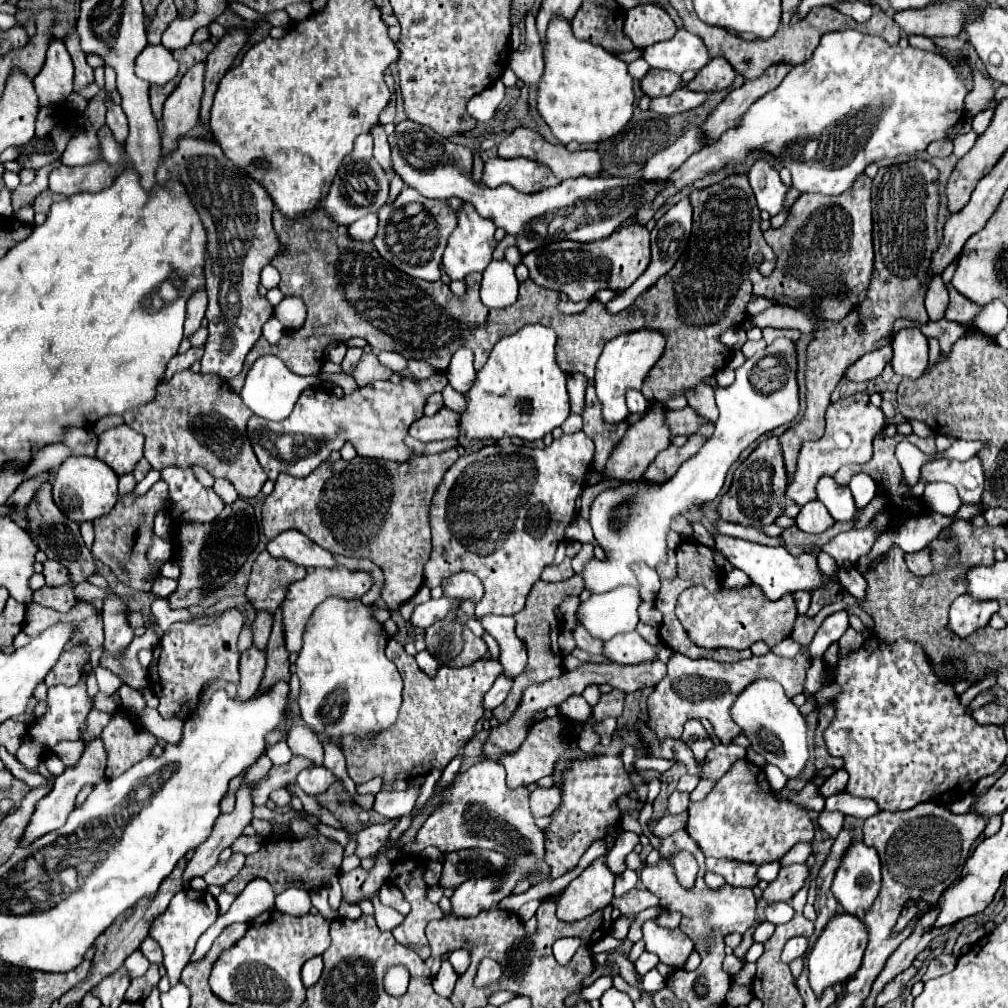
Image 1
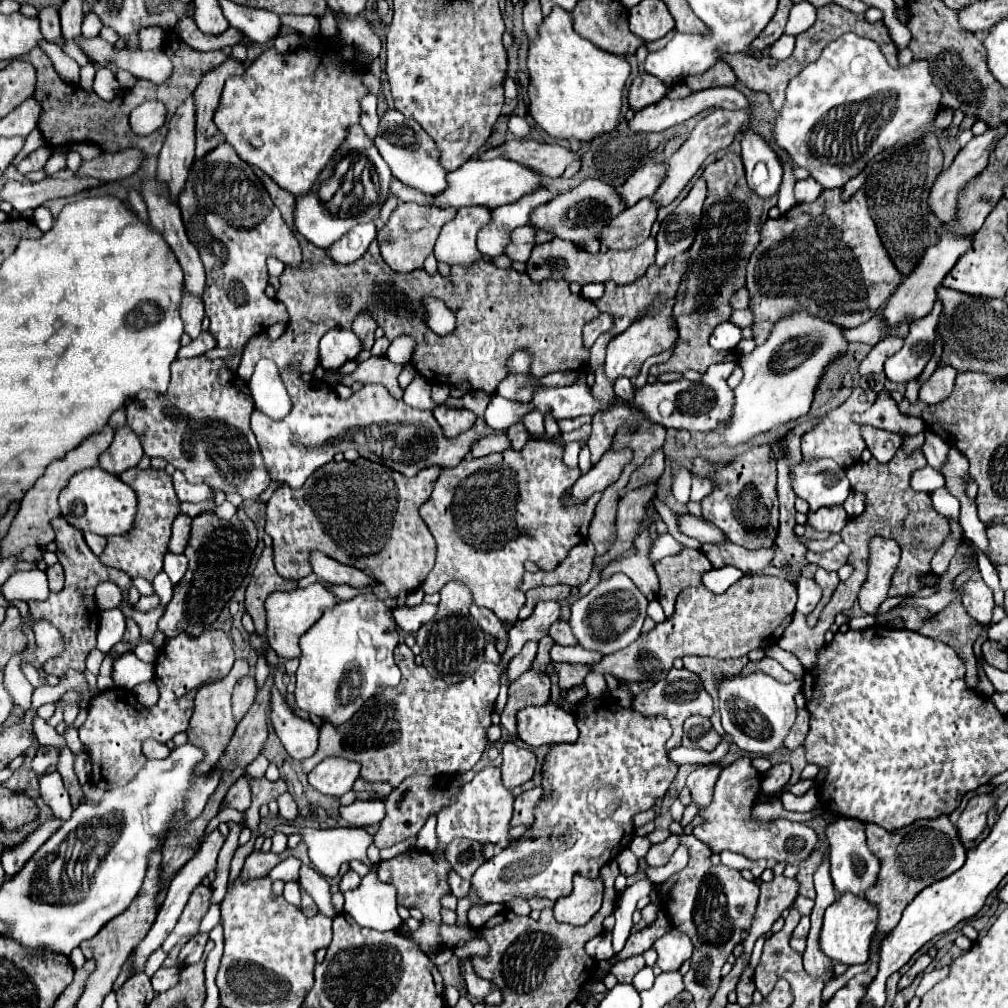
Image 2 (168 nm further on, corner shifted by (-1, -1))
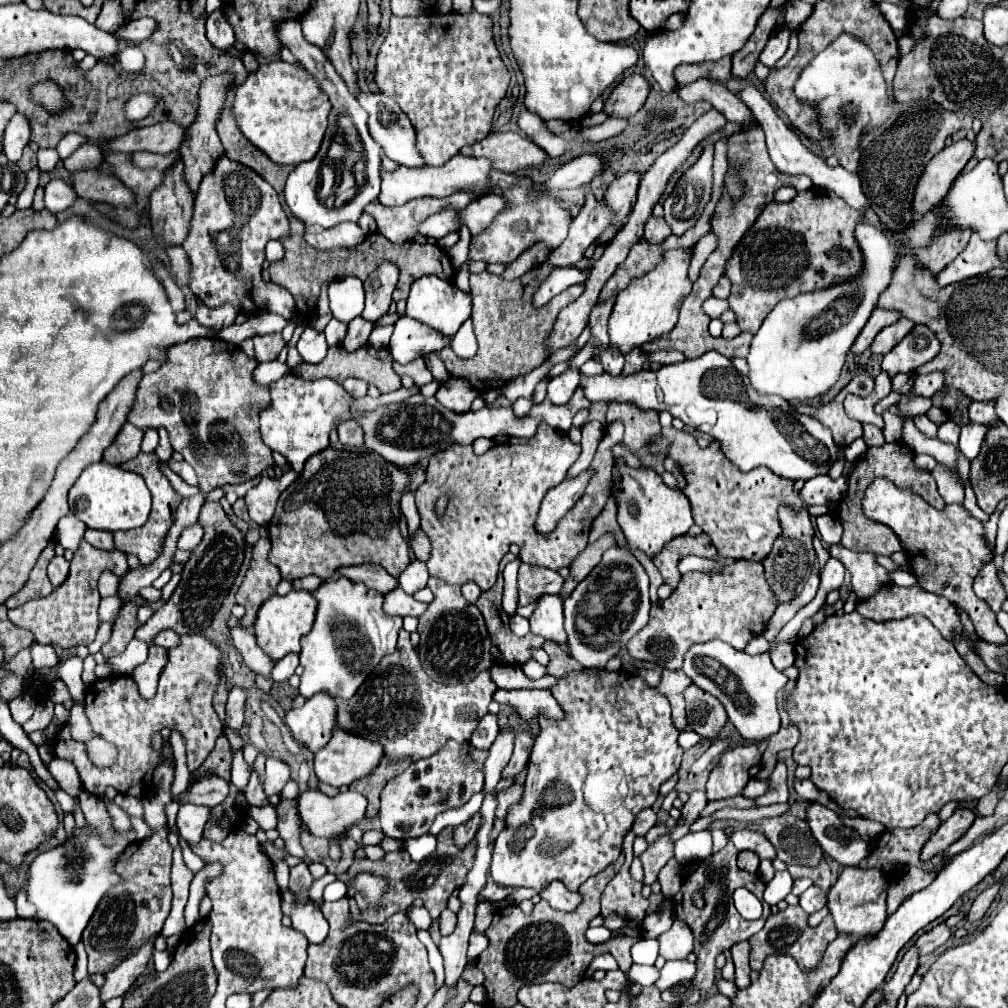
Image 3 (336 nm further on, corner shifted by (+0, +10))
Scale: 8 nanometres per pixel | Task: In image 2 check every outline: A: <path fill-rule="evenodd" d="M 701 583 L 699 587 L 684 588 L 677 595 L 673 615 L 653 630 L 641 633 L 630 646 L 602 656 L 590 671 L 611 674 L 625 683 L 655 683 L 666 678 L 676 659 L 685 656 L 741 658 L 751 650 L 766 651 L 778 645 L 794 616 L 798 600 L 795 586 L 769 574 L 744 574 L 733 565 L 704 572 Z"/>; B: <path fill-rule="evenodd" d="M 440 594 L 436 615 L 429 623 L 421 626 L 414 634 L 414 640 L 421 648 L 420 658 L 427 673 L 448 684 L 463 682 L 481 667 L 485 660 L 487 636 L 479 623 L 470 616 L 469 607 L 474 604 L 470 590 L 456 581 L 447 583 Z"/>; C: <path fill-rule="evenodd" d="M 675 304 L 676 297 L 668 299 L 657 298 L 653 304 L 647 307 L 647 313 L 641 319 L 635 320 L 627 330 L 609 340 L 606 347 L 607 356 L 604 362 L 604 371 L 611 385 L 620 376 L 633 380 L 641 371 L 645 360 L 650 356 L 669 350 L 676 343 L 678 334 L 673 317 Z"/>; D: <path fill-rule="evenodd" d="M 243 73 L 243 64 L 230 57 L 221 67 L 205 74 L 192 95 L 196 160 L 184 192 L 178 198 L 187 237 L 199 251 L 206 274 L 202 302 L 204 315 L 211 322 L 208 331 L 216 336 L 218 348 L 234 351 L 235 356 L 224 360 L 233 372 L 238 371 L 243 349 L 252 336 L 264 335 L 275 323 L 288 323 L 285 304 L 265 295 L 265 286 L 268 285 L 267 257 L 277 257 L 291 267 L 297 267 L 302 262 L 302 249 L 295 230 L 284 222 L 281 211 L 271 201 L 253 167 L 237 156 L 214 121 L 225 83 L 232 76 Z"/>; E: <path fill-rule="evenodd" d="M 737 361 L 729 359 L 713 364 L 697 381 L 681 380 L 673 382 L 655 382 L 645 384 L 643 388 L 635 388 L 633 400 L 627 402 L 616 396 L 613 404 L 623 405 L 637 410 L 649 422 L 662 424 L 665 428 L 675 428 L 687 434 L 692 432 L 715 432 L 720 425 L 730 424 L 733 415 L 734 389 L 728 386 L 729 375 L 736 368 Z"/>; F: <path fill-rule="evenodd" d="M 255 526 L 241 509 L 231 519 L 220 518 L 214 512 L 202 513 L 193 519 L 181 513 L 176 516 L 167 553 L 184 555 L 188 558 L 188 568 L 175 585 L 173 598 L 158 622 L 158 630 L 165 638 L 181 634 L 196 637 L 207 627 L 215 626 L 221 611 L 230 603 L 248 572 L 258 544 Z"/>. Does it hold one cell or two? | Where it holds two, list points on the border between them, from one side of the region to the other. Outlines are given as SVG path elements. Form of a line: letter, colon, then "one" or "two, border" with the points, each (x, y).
A: two, border (744, 575), (720, 594), (714, 593), (701, 585)
B: one
C: one
D: two, border (225, 143), (223, 142), (214, 147), (196, 160)
E: one
F: two, border (192, 519), (188, 542), (183, 551), (184, 554)

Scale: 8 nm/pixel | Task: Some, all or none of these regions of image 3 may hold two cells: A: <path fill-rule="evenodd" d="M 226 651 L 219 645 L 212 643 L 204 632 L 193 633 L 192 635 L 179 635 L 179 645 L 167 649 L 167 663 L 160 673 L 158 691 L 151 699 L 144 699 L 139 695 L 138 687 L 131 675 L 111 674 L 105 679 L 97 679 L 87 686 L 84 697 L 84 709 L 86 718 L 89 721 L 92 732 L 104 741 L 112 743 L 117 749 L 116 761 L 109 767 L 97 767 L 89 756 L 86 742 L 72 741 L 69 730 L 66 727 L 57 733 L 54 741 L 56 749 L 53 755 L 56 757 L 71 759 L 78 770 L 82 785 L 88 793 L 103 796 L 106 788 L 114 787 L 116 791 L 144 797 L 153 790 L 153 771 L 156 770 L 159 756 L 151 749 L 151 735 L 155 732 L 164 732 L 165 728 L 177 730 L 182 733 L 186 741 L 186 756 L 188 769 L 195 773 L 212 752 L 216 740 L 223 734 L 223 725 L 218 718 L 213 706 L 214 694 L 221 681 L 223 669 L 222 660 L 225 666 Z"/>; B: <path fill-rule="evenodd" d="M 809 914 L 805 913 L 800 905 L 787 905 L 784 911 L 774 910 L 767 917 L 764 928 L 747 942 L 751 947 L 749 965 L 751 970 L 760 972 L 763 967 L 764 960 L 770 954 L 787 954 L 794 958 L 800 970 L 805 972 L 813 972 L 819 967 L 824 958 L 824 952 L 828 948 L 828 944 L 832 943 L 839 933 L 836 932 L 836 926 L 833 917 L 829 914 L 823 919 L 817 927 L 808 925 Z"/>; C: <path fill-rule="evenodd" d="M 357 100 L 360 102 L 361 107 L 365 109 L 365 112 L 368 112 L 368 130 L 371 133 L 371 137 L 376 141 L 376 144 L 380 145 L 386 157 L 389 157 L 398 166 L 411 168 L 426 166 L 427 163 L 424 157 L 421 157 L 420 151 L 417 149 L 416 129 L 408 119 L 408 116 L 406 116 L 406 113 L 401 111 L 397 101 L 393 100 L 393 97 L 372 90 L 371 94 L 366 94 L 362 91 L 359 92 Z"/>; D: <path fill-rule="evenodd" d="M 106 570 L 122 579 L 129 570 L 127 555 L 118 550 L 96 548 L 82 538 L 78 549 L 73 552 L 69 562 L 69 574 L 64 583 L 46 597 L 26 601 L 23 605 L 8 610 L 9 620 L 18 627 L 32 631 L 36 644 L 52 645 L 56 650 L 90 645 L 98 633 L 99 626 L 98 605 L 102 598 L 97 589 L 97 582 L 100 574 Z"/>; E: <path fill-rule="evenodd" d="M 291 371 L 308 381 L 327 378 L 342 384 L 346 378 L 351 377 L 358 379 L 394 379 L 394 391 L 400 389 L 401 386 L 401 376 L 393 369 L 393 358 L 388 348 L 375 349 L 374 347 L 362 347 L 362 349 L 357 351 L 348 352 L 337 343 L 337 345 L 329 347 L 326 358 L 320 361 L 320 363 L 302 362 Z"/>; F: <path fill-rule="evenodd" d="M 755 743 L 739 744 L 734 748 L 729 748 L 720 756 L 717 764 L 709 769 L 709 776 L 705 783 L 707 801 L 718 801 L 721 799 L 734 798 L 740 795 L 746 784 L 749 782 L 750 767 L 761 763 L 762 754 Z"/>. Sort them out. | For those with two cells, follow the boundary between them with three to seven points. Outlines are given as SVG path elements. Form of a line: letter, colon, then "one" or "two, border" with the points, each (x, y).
A: one
B: one
C: one
D: one
E: one
F: one

